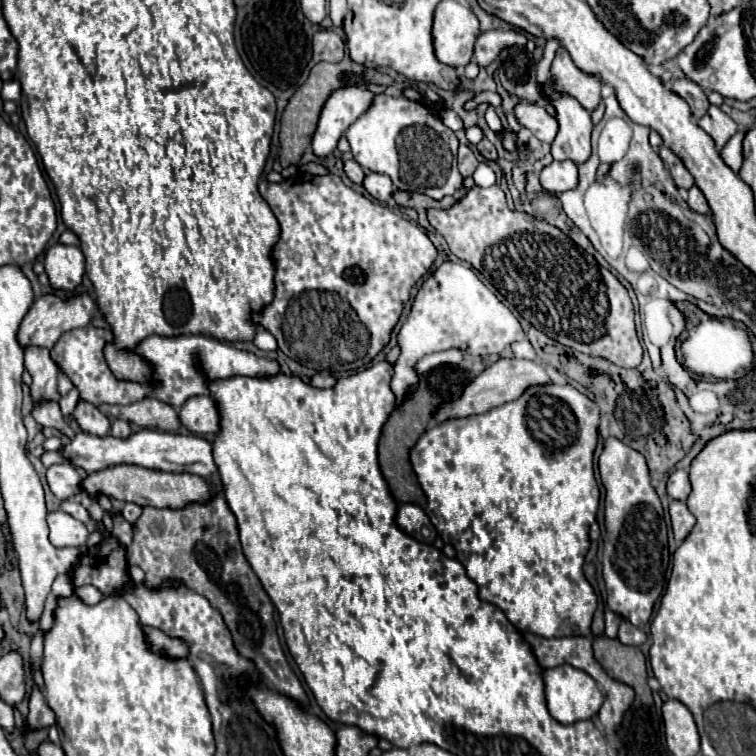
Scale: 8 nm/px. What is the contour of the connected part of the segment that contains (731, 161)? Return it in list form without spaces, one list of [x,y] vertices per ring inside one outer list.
[[[748,128],[744,130],[738,130],[730,140],[728,144],[722,148],[722,160],[734,170],[738,172],[740,170],[740,164],[742,164],[742,140],[744,140],[744,132],[748,132]]]

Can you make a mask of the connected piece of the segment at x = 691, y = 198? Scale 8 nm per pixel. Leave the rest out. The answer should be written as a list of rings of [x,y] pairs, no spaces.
[[[692,186],[688,190],[688,206],[700,214],[710,214],[710,206],[708,206],[708,202],[698,186]]]

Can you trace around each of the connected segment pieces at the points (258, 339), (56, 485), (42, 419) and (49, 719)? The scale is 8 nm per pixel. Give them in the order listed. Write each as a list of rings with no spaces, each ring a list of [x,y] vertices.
[[[260,328],[260,330],[256,332],[254,344],[256,344],[260,350],[266,350],[266,352],[276,352],[276,350],[278,350],[276,338],[274,338],[268,330],[264,330],[264,328]]]
[[[68,464],[50,466],[46,472],[46,480],[48,480],[52,494],[60,500],[74,498],[76,494],[84,492],[82,490],[82,476]]]
[[[56,402],[34,406],[32,416],[34,416],[34,420],[40,422],[40,424],[46,424],[46,426],[54,426],[54,428],[58,428],[58,430],[60,430],[64,436],[68,436],[68,438],[74,436],[74,430],[72,430],[72,428],[68,426],[68,422],[62,418],[60,408],[58,408]]]
[[[34,684],[30,694],[30,714],[28,714],[28,728],[48,728],[54,724],[54,712],[48,708],[44,694]]]

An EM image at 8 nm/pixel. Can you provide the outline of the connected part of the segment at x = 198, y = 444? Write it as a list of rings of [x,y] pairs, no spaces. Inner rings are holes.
[[[140,430],[128,438],[114,438],[114,436],[92,436],[88,432],[78,432],[68,446],[64,446],[62,454],[72,460],[78,468],[84,468],[88,474],[118,466],[118,464],[138,464],[142,468],[162,470],[162,472],[188,472],[196,476],[212,476],[216,474],[216,464],[212,460],[212,442],[196,436],[196,434],[170,434],[158,430]]]

